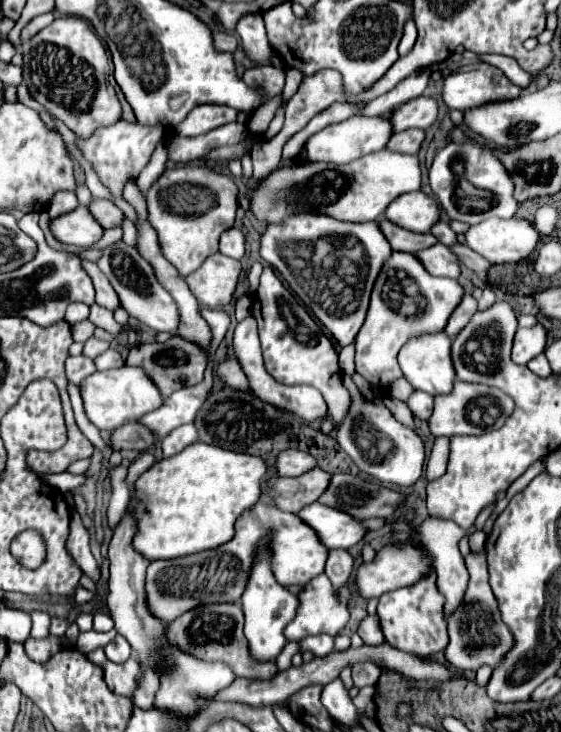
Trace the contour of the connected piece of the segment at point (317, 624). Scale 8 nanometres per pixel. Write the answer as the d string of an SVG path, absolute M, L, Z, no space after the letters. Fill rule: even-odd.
M319 575L303 591L297 593L297 599L299 599L297 615L285 627L285 637L289 641L299 641L307 635L323 635L323 633L327 633L331 637L339 635L345 629L345 625L349 623L349 601L353 595L355 595L355 589L351 583L345 583L339 589L335 589L327 575Z

